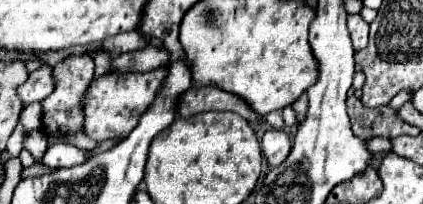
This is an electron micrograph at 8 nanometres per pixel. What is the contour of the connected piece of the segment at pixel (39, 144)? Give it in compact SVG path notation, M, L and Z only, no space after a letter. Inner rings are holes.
M41 130L27 133L23 137L23 147L29 150L35 162L38 163L48 147L47 137Z

